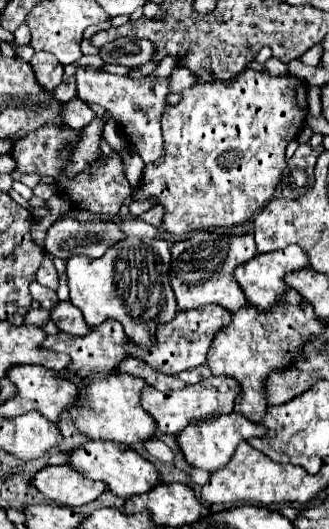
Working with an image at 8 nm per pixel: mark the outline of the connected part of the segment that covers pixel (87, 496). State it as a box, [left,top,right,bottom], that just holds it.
[34,466,104,506]

